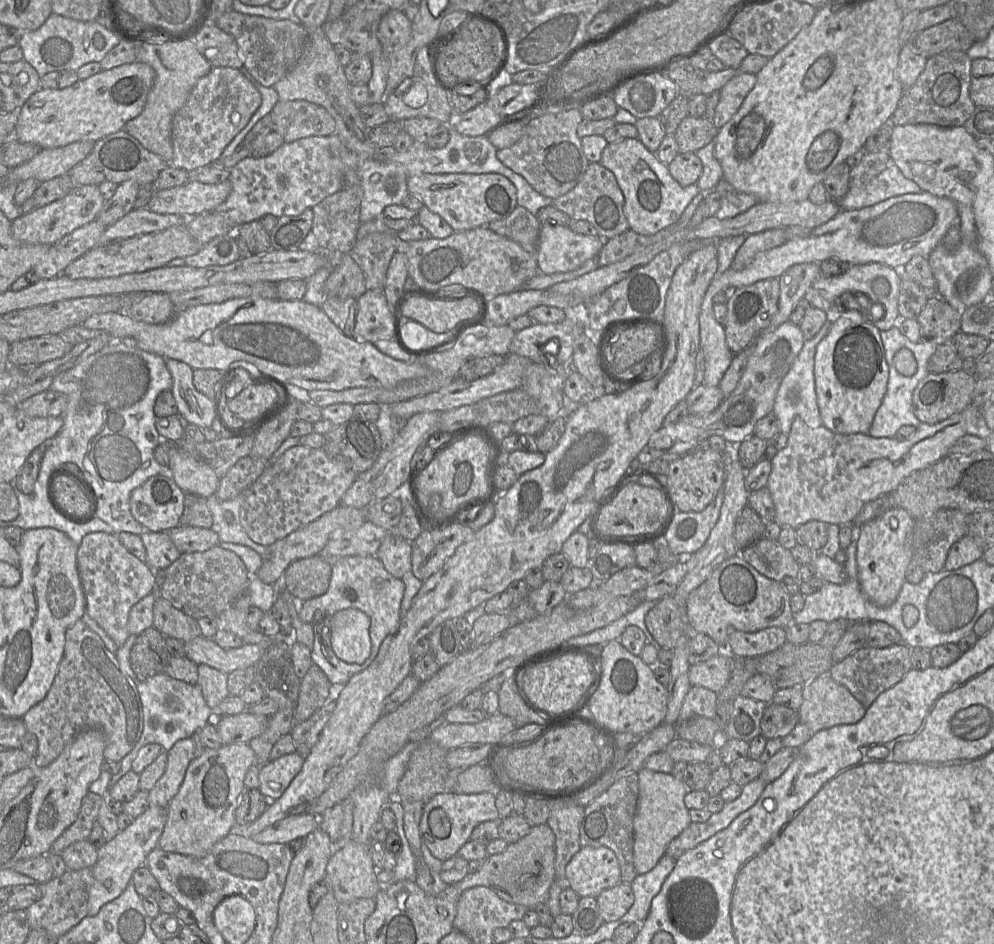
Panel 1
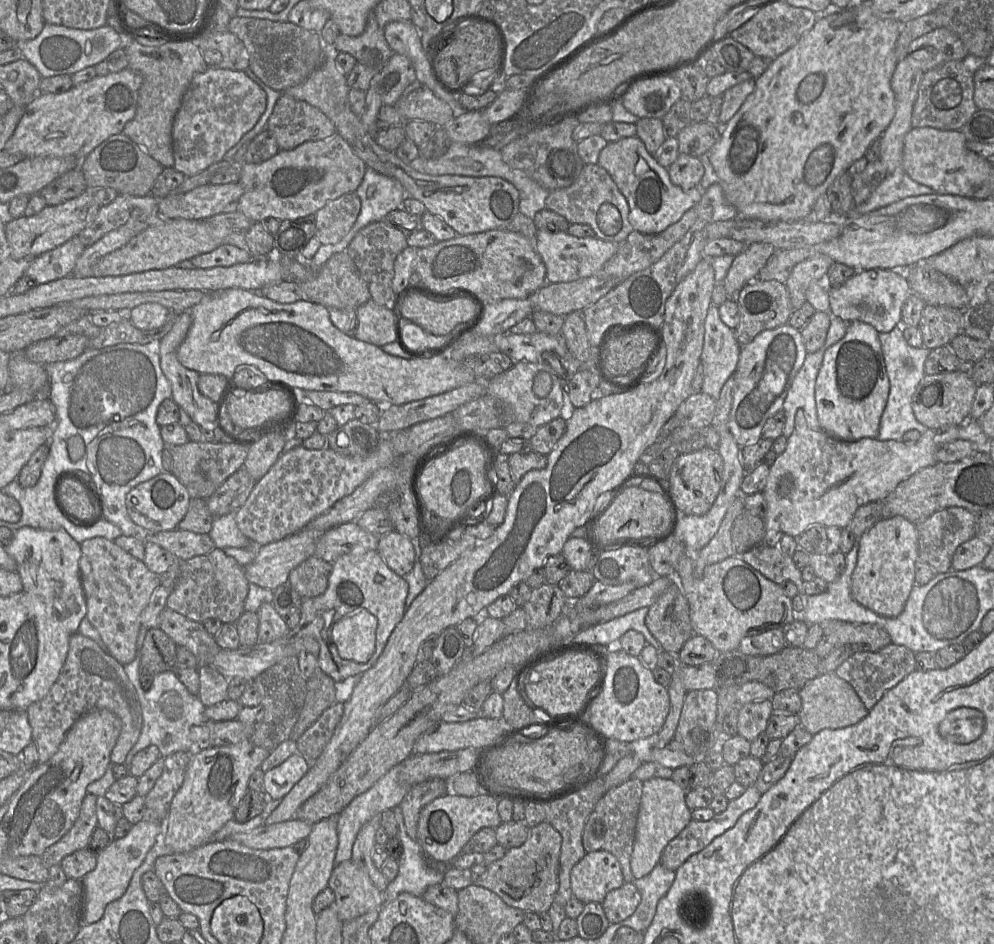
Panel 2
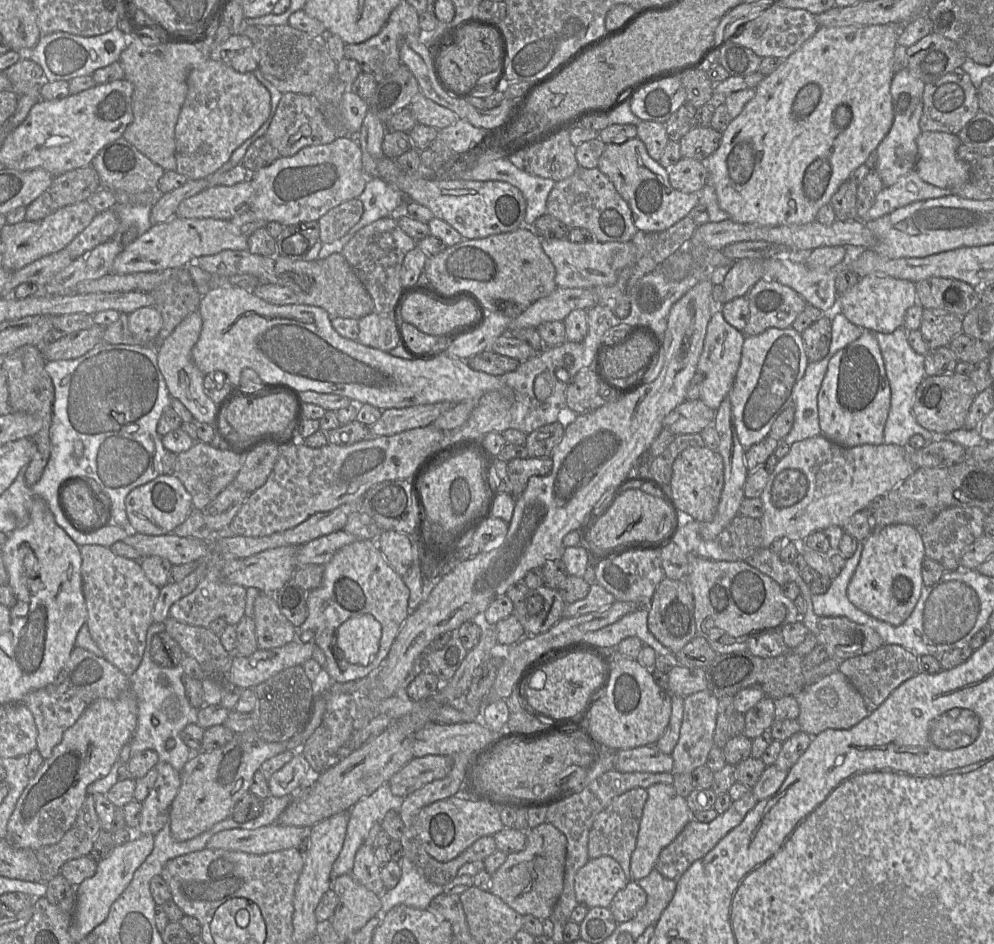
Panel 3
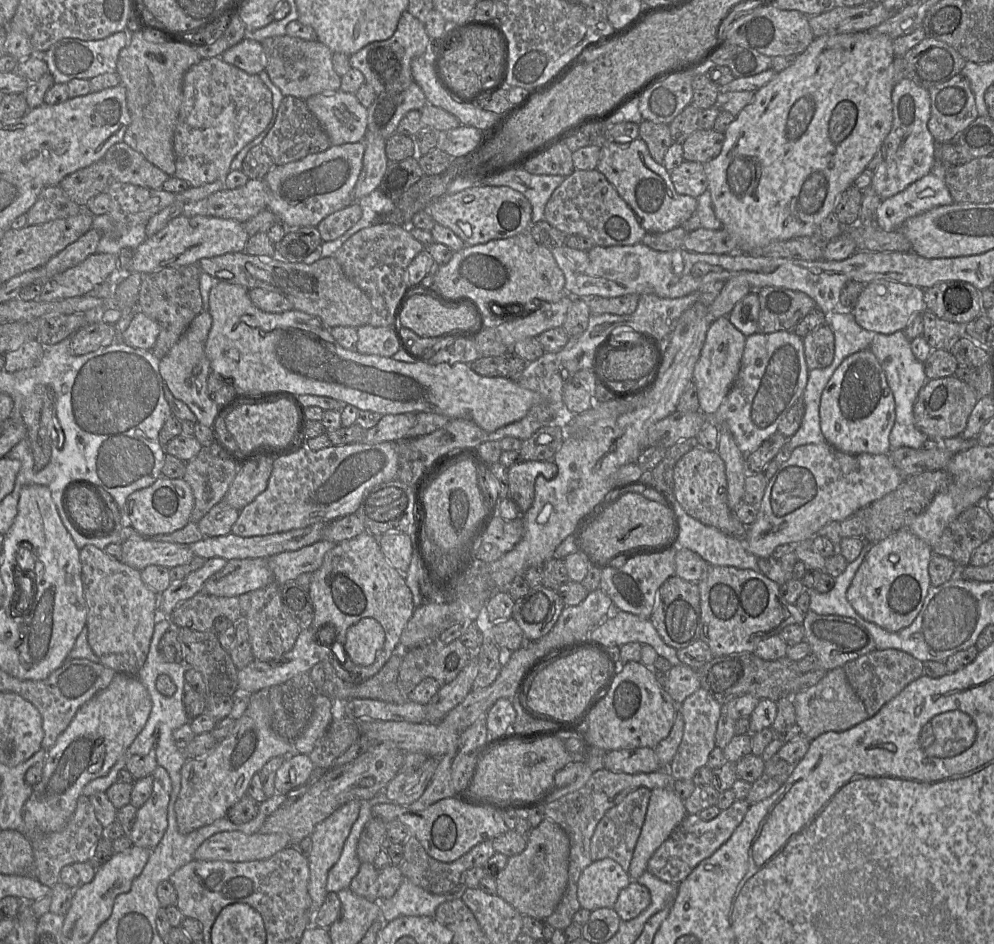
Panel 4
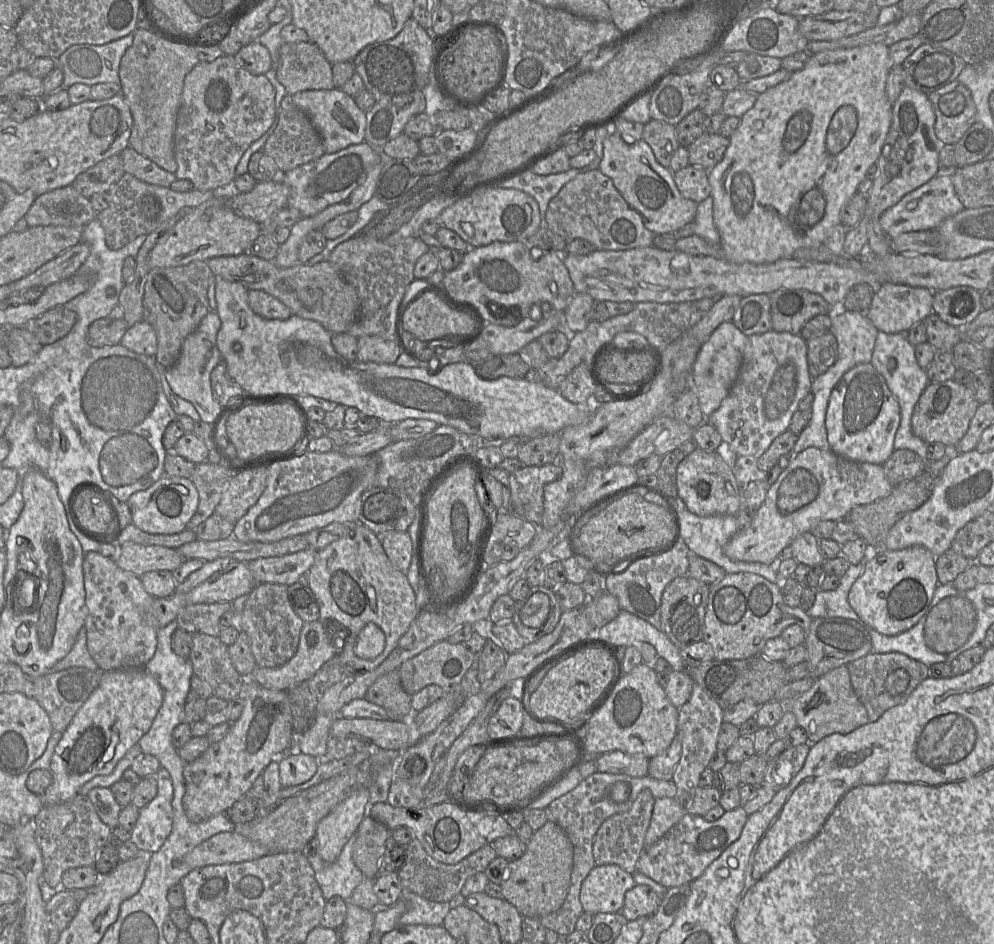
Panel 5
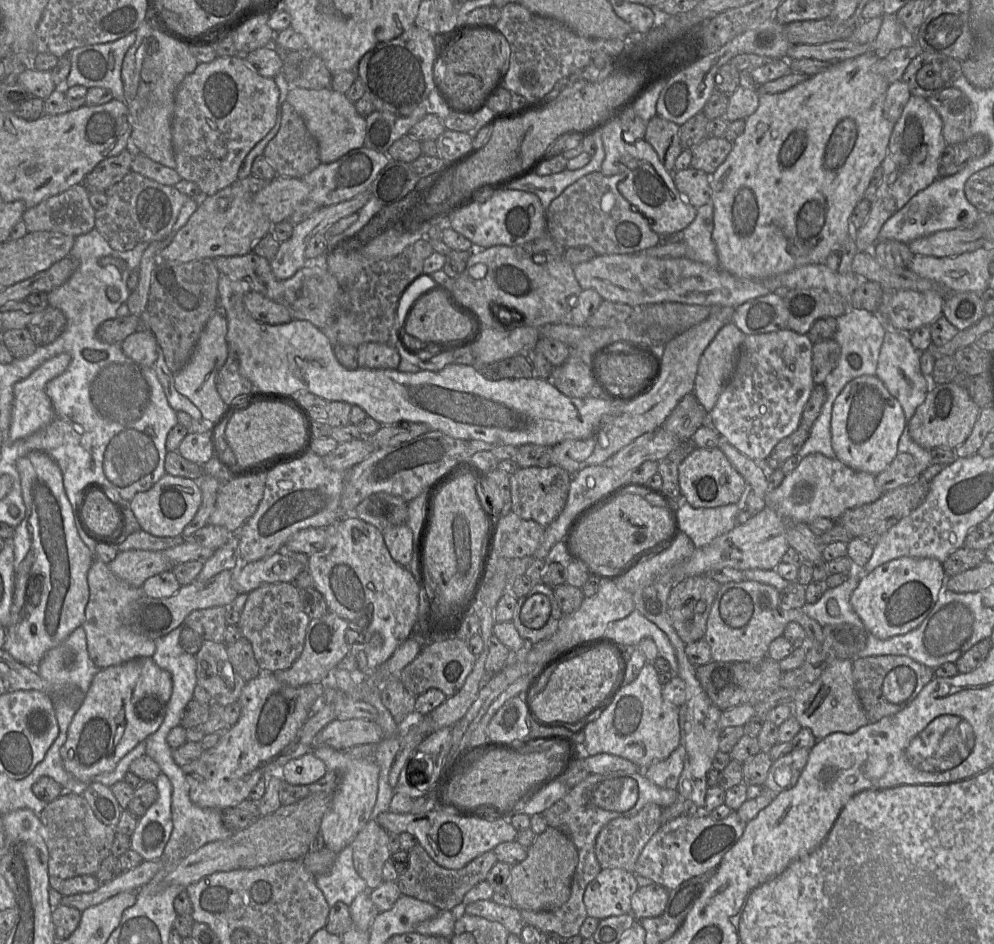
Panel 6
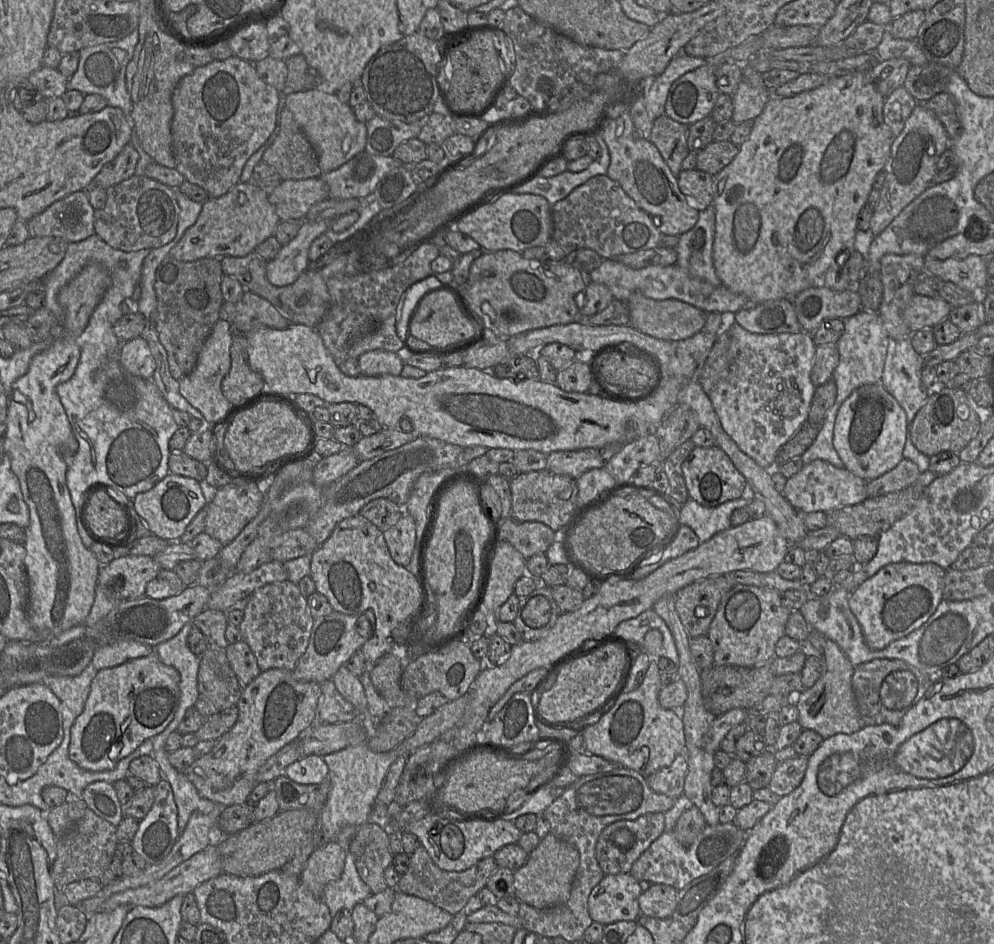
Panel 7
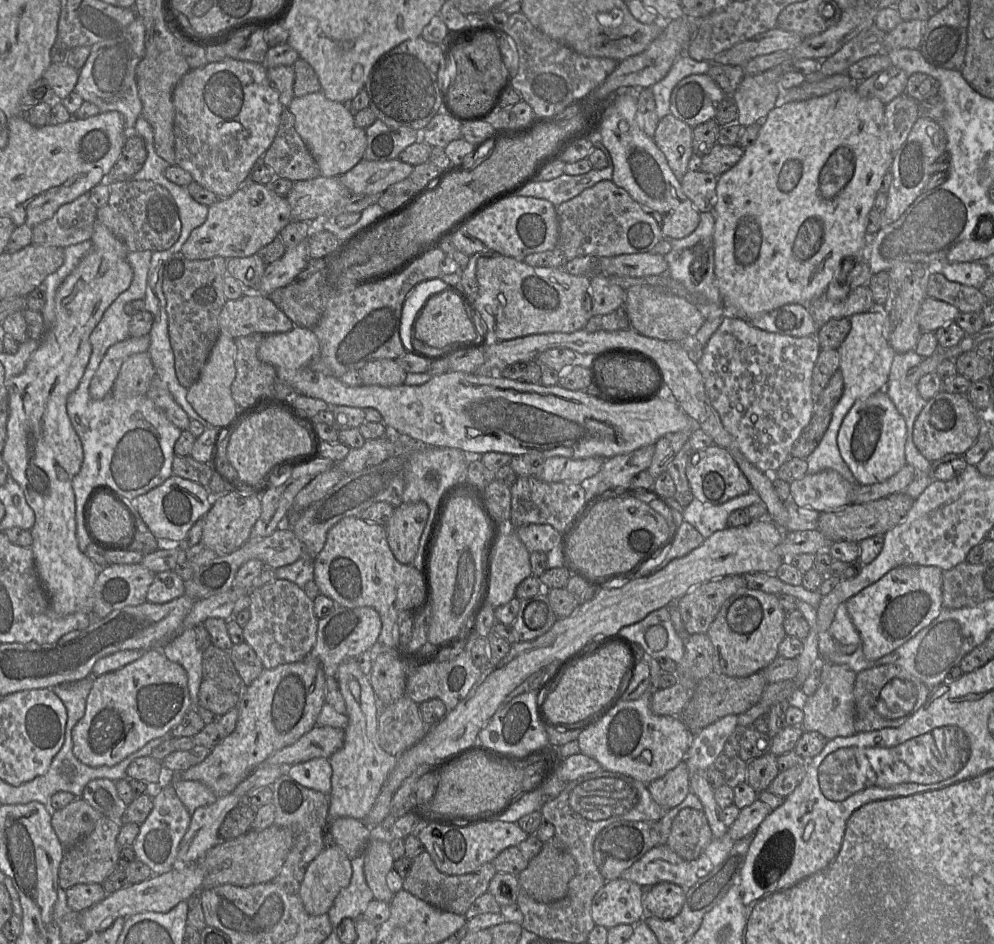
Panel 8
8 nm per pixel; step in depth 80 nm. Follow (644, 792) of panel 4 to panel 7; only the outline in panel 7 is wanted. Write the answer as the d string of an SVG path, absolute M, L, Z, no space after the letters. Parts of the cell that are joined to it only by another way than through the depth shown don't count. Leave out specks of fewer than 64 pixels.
M660 812L634 820L618 820L606 826L596 843L596 859L604 874L630 873L633 863L664 831L664 813Z

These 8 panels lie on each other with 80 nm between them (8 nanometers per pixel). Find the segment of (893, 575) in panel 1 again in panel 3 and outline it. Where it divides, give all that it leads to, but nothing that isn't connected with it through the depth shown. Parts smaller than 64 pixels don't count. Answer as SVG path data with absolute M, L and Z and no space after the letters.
M895 524L874 529L863 542L860 561L848 585L848 599L858 609L880 621L901 625L912 613L924 587L924 559L924 544L917 527Z

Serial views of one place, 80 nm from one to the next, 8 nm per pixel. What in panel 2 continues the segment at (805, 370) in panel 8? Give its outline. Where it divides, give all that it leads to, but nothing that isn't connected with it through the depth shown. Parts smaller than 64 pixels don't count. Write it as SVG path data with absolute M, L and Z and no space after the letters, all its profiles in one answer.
M789 323L762 331L751 342L740 346L739 361L734 372L735 391L728 421L729 430L740 447L761 438L766 421L783 409L785 398L806 355L800 330Z

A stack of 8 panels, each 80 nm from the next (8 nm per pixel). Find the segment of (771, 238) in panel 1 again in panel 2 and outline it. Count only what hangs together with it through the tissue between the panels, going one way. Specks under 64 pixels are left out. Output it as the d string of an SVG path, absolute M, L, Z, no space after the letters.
M752 243L735 256L723 281L728 297L734 297L745 285L754 281L775 251L771 244Z

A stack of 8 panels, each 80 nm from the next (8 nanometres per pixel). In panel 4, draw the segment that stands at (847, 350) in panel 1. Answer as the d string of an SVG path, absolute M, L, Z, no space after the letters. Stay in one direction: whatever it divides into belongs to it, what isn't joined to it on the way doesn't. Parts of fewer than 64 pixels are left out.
M870 348L846 357L825 386L820 402L820 425L826 442L847 454L889 454L889 435L895 423L895 401L885 373Z

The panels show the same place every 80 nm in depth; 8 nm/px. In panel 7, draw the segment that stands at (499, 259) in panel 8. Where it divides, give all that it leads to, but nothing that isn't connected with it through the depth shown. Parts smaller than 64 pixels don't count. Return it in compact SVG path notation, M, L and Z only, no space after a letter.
M500 250L482 254L471 264L469 277L464 285L457 288L462 292L469 307L483 320L490 334L499 339L508 339L530 330L554 325L580 323L587 325L587 318L582 316L575 302L577 293L585 290L586 275L564 261L539 261L526 259L522 253L512 250Z

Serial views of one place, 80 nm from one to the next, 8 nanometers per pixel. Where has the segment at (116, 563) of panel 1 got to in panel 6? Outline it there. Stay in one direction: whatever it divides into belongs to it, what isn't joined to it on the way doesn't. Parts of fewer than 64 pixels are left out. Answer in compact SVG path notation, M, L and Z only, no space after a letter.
M95 558L87 574L89 600L85 609L83 628L86 632L87 649L93 663L99 668L120 665L139 657L152 657L155 641L126 628L120 621L123 609L144 595L142 587L135 587L112 573L108 564Z

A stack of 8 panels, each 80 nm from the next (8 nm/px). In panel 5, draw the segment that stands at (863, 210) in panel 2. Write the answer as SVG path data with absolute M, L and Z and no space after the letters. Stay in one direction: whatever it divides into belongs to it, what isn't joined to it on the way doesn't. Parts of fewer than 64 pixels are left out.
M940 170L928 182L907 193L897 204L885 210L879 218L879 223L888 236L896 238L906 232L935 230L946 218L964 208L951 181L951 172Z

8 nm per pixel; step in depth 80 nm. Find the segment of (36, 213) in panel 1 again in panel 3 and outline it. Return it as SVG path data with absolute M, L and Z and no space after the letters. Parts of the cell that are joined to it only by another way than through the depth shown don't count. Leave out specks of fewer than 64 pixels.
M84 200L60 207L38 221L23 220L16 224L3 225L1 227L3 267L7 271L15 272L35 260L66 248L67 245L92 222L97 213L89 201Z

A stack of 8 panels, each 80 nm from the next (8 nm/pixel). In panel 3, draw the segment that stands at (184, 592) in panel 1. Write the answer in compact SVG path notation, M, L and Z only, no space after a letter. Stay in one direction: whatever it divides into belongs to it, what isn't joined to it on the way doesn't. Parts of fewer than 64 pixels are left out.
M211 551L200 560L205 564L205 577L193 592L177 600L170 607L169 616L188 625L206 628L216 618L224 618L228 624L236 625L245 615L246 588L223 580L222 568L226 559L220 553Z

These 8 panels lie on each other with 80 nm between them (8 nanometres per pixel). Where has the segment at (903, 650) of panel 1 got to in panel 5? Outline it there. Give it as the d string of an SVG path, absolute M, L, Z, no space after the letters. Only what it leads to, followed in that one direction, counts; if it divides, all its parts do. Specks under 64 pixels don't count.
M869 653L847 665L852 687L866 708L869 722L877 721L888 709L907 701L916 687L929 677L929 667L905 654Z

